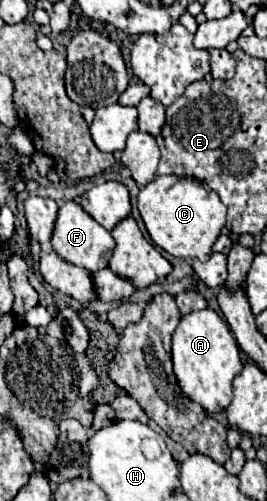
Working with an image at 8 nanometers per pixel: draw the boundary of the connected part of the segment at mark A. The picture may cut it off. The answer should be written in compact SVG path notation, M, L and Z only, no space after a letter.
M191 311L181 317L173 335L173 373L185 397L199 403L209 415L225 411L231 403L231 381L243 369L239 349L233 345L233 335L227 323L213 311Z

